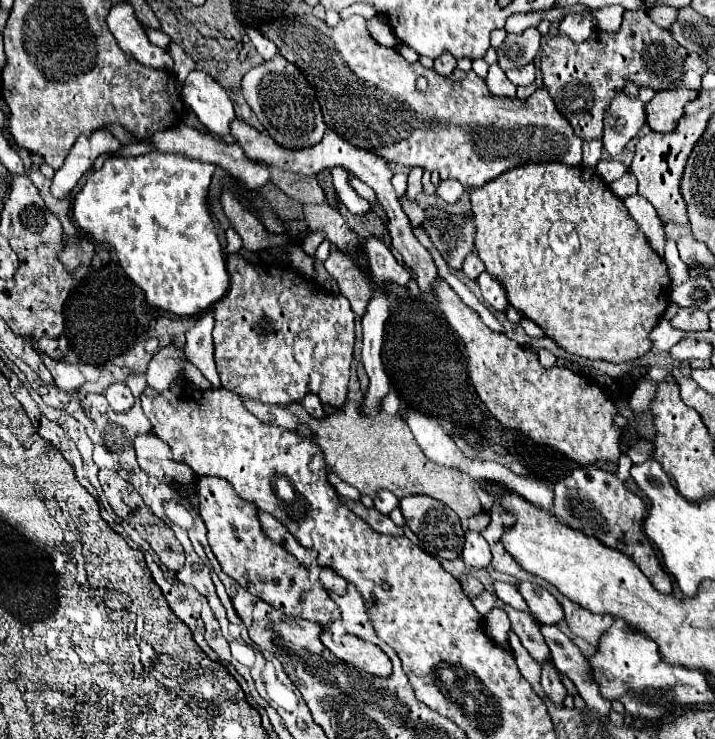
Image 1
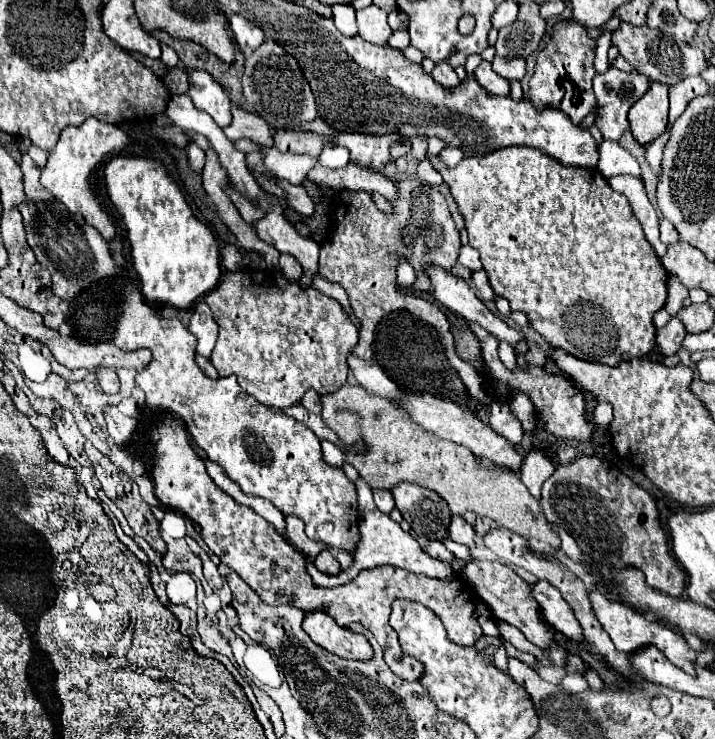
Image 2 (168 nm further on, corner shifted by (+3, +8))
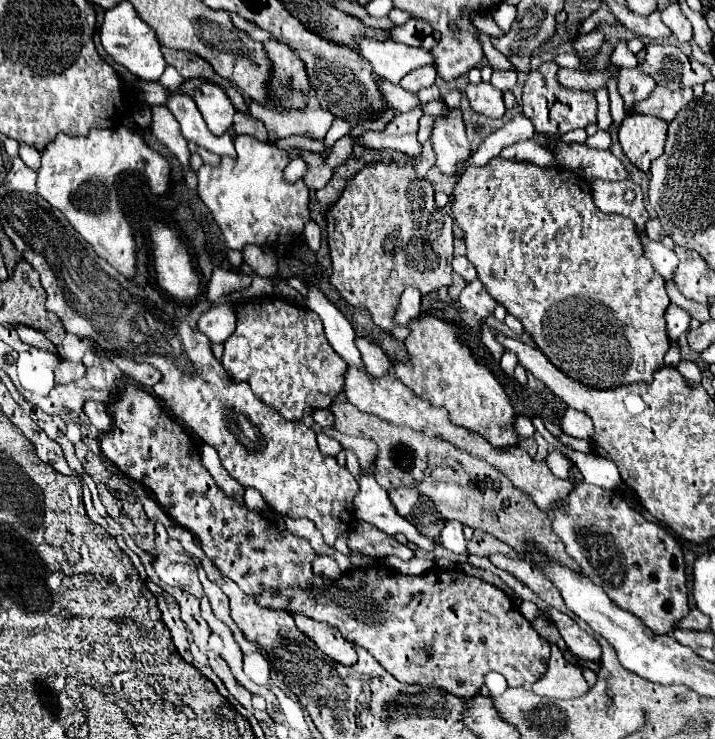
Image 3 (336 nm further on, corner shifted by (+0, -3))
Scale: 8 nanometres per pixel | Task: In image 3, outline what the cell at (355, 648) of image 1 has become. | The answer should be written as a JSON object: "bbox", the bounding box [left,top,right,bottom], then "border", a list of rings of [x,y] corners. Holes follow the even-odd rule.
{"bbox":[293,614,357,666],"border":[[[293,614],[293,620],[295,620],[295,626],[307,638],[311,638],[327,656],[331,656],[333,660],[337,660],[345,666],[351,666],[355,662],[355,658],[357,658],[355,646],[349,640],[345,640],[337,628],[323,624],[323,622],[315,622],[301,614]]]}

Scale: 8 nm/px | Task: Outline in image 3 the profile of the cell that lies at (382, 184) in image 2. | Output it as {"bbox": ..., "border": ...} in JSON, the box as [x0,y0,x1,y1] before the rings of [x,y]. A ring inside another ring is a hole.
{"bbox":[299,150,331,190],"border":[[[303,150],[299,152],[299,156],[305,160],[307,164],[307,172],[303,176],[303,182],[307,184],[309,190],[319,190],[323,188],[329,178],[331,178],[331,170],[324,164],[327,154],[309,152],[309,150]]]}

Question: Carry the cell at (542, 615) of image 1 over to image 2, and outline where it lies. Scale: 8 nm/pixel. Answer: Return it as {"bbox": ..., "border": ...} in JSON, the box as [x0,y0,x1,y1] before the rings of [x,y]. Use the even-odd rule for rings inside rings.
{"bbox":[532,581,582,641],"border":[[[538,581],[532,585],[532,597],[538,601],[542,609],[542,617],[546,619],[548,625],[552,625],[556,631],[564,633],[566,637],[574,641],[582,641],[582,629],[570,609],[570,605],[562,599],[560,591],[548,583],[548,581]]]}

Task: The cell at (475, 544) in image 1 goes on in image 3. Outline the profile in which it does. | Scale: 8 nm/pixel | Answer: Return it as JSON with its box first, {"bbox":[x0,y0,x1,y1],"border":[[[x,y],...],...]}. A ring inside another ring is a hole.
{"bbox":[439,520,465,554],"border":[[[449,520],[445,522],[445,528],[441,530],[441,536],[439,536],[439,542],[455,552],[455,554],[463,554],[465,552],[465,536],[463,536],[463,526],[457,522],[457,520]]]}

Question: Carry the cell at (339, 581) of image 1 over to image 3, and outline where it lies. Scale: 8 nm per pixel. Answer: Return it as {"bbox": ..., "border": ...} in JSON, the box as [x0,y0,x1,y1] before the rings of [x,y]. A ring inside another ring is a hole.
{"bbox":[313,556,341,578],"border":[[[317,556],[313,560],[313,572],[319,574],[319,576],[327,576],[327,578],[339,578],[341,576],[337,562],[329,556]]]}

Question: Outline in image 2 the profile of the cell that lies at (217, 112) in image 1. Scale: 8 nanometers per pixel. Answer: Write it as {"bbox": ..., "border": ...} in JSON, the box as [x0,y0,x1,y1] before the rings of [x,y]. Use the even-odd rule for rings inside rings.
{"bbox":[188,69,232,127],"border":[[[192,69],[188,73],[188,97],[192,99],[194,107],[208,113],[218,127],[228,127],[232,123],[232,101],[224,87],[216,83],[210,73]]]}

